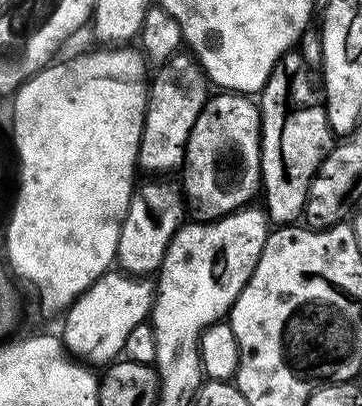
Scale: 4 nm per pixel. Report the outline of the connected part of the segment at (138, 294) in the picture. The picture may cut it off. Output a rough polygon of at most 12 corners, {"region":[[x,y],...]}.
{"region":[[105,271],[65,312],[60,338],[86,365],[126,350],[151,318],[149,278]]}

